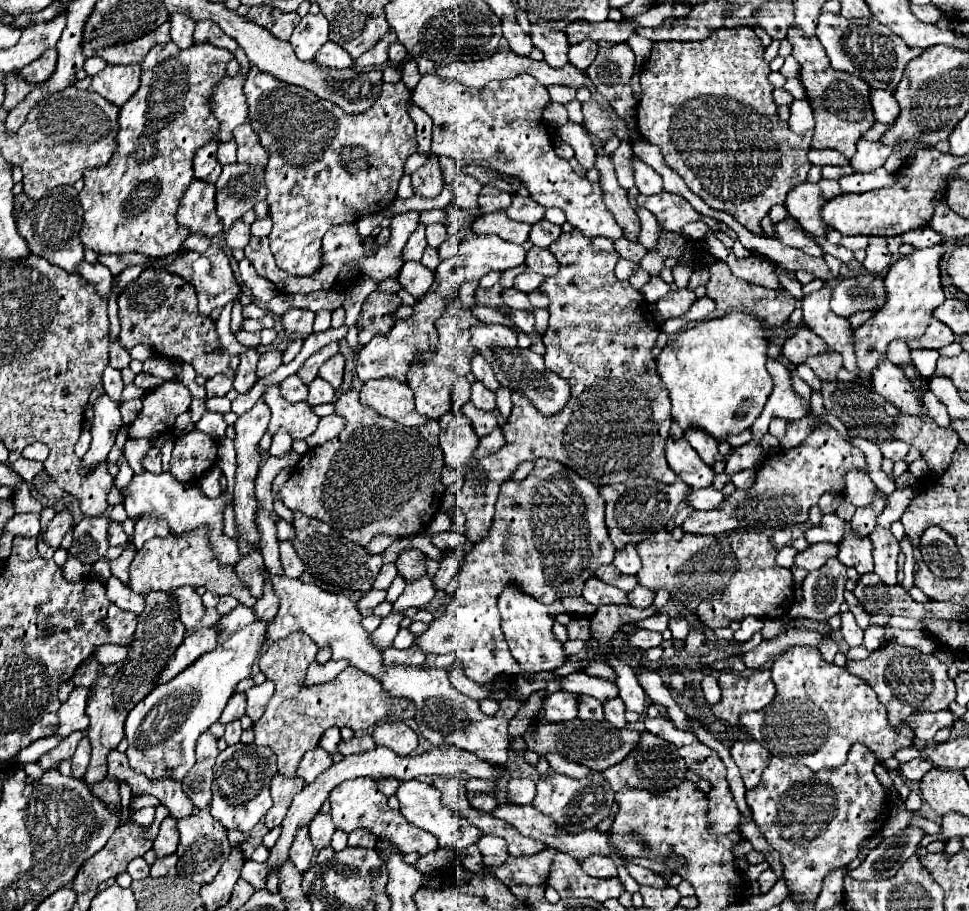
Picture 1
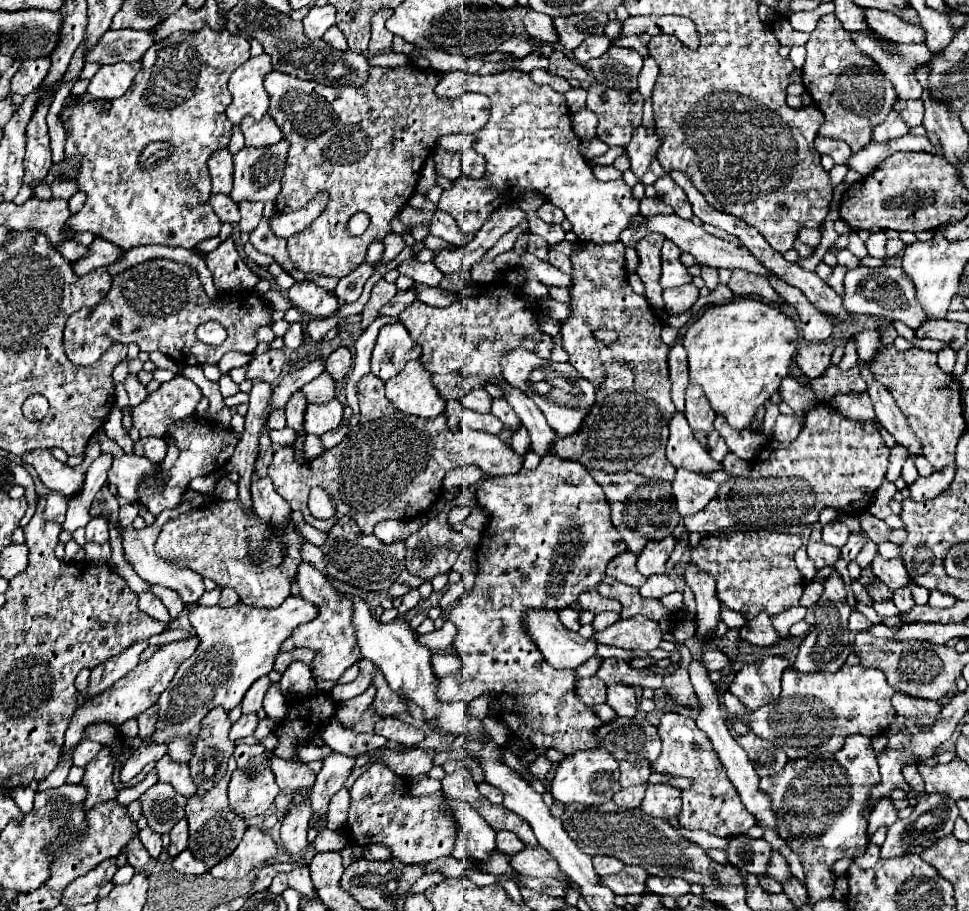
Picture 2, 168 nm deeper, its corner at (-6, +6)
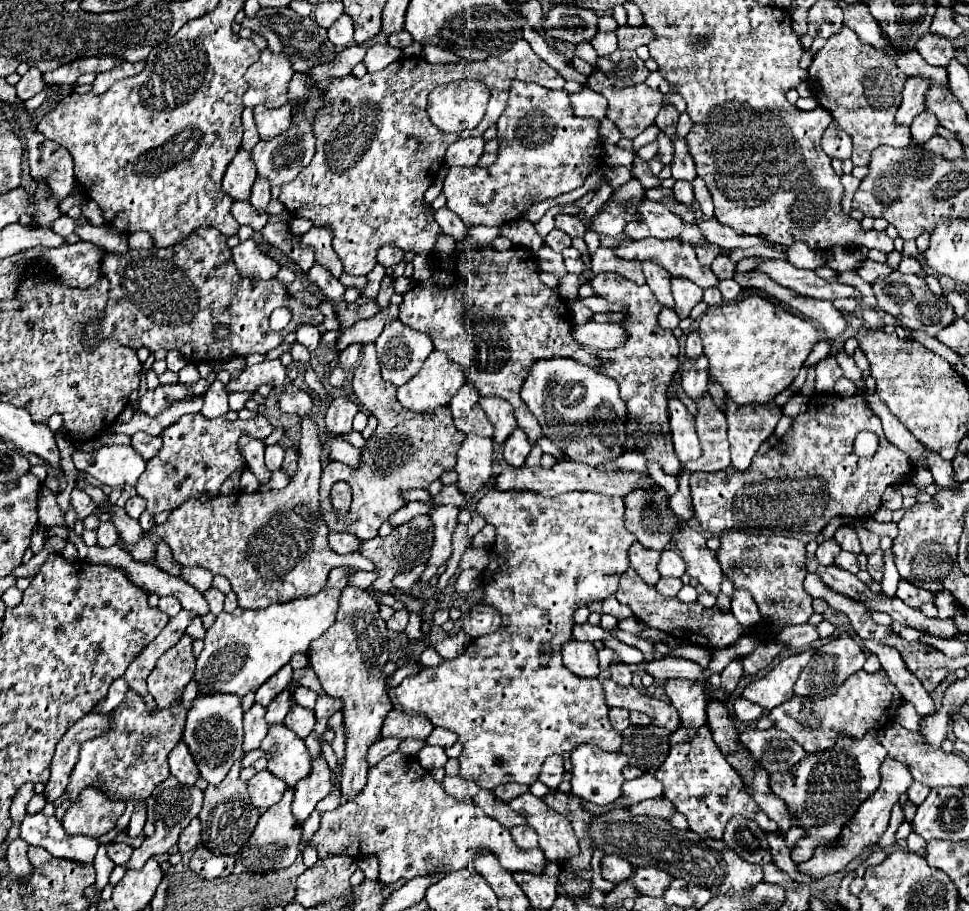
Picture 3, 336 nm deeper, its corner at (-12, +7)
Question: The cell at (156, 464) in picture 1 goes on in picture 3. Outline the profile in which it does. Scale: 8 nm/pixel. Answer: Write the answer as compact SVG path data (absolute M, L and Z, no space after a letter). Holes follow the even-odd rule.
M136 433L132 435L132 447L146 459L150 461L162 447L162 437L152 437L146 433Z

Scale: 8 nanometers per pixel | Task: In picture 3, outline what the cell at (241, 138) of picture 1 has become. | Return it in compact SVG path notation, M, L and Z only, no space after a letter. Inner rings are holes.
M258 105L254 107L254 121L258 127L260 139L268 141L270 137L284 133L290 127L290 121L292 121L290 105L282 105L278 109L268 109L264 105Z

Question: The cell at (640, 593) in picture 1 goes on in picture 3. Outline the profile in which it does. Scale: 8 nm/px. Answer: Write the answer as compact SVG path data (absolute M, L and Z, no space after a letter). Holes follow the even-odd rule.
M660 577L660 581L656 583L656 591L664 597L676 597L678 591L682 589L682 581L680 579L666 579L666 577Z

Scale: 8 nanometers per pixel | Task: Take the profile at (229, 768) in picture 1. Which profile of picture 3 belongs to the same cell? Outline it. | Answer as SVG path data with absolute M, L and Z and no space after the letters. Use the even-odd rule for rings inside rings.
M268 769L258 771L250 781L248 781L248 795L254 807L258 807L260 811L266 811L268 807L272 807L274 803L278 803L282 799L286 791L286 783L278 781L278 777L274 777Z

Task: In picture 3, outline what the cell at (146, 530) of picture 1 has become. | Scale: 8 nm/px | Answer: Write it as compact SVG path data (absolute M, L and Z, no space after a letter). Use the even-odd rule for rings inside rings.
M202 413L180 417L174 425L166 427L162 433L164 445L162 449L148 461L146 471L136 483L136 491L140 497L148 501L146 511L158 515L160 511L172 511L188 499L198 499L202 491L218 493L220 485L240 467L244 467L242 453L238 453L238 441L242 435L254 439L266 439L274 427L268 419L258 413L248 421L226 421L224 417L206 419Z

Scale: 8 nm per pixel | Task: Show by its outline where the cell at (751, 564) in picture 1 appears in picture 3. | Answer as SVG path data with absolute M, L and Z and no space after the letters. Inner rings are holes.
M726 531L722 533L720 547L714 555L718 557L718 563L722 565L722 571L726 573L734 589L746 589L754 597L762 619L782 621L786 625L800 625L800 623L806 623L808 617L814 613L812 597L802 587L802 581L806 575L806 565L804 565L806 543L804 541L796 537L784 537L784 535L752 535L746 531Z

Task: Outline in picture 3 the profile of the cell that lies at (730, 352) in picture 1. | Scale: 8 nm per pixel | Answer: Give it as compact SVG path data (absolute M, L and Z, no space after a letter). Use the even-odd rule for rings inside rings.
M756 293L708 309L700 317L698 331L704 343L704 355L710 361L710 379L720 383L728 399L736 405L770 403L790 387L818 341L818 331L810 321L784 311Z

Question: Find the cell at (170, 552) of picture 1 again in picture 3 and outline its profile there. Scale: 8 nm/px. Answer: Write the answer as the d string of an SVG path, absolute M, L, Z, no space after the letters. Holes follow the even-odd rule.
M310 415L300 417L300 443L298 443L298 471L294 475L294 481L288 483L288 487L280 491L264 491L264 493L242 493L234 491L230 495L218 495L210 499L208 503L200 503L198 499L186 501L180 507L176 507L168 521L162 527L154 527L146 533L138 543L124 545L122 540L118 544L122 549L131 554L135 561L148 564L151 558L151 549L155 549L154 539L164 539L172 555L178 563L184 567L204 567L212 571L214 575L224 575L232 583L232 591L238 595L238 605L242 609L258 609L268 607L272 603L286 603L294 601L298 597L308 597L314 591L318 591L332 567L354 567L354 569L366 569L372 571L374 565L368 559L348 559L348 555L338 555L328 547L328 527L320 517L318 509L318 489L320 489L320 463L322 455L322 443L318 435L318 425Z

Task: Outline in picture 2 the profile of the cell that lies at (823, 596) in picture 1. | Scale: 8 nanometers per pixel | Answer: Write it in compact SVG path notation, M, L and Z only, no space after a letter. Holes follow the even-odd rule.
M834 574L830 576L830 580L824 584L824 594L818 600L818 604L814 606L814 614L816 614L816 622L814 622L814 630L810 630L804 636L804 642L798 650L798 658L794 662L794 668L800 674L812 674L812 672L838 672L846 658L852 652L850 646L850 630L848 630L848 616L850 616L850 606L846 600L846 586L844 580Z

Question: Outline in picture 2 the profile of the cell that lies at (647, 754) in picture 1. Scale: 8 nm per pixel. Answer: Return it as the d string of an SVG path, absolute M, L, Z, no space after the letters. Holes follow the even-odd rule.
M622 762L620 764L620 784L622 784L622 788L644 784L650 774L652 774L652 770L650 770L648 762L636 762L636 764Z

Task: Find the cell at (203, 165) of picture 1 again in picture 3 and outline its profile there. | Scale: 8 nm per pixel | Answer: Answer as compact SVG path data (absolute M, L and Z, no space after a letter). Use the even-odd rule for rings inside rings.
M240 149L224 173L222 191L228 193L232 199L246 201L250 197L254 181L256 181L256 169L250 159L250 153Z

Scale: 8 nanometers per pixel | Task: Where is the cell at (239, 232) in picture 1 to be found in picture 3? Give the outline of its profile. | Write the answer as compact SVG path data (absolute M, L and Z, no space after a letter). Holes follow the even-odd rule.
M258 179L258 181L252 185L252 195L250 195L248 201L250 201L250 205L252 205L254 209L258 209L260 213L266 211L268 203L270 203L270 185L268 185L268 181Z

